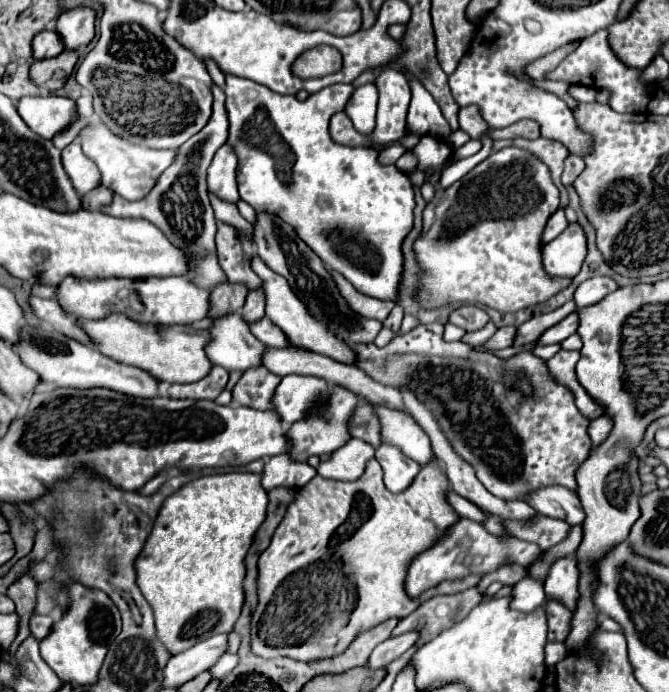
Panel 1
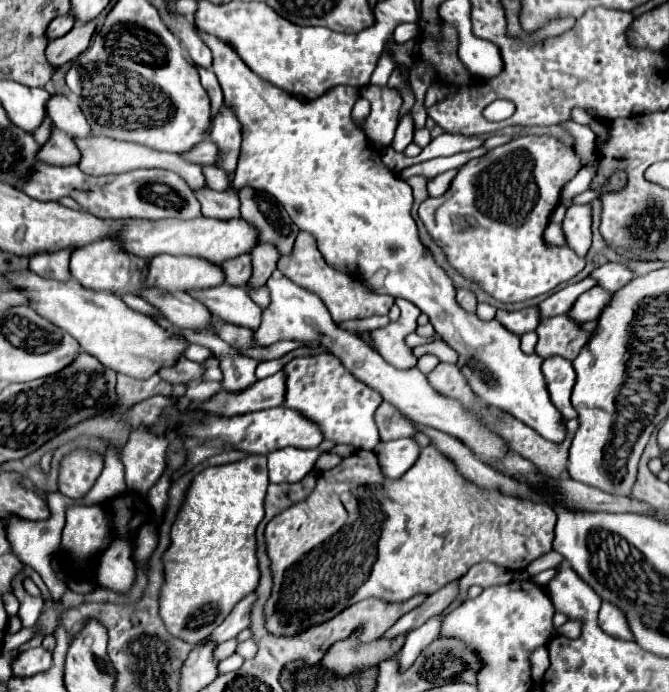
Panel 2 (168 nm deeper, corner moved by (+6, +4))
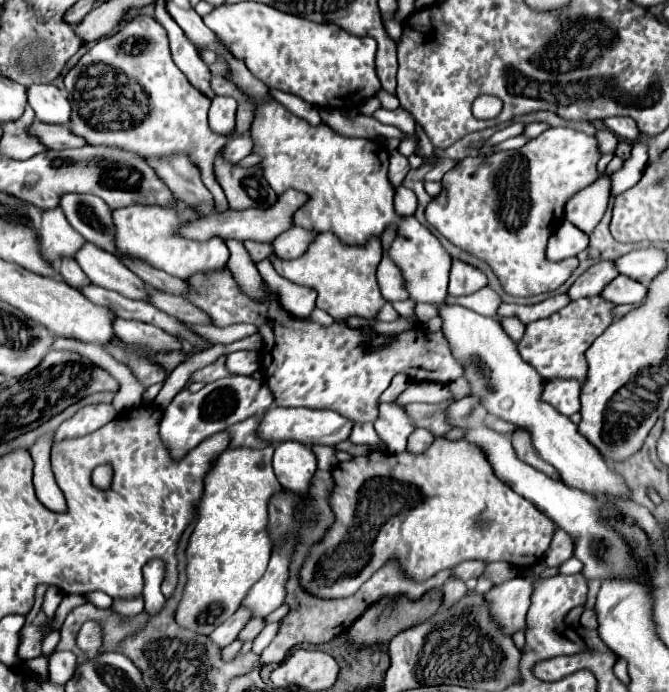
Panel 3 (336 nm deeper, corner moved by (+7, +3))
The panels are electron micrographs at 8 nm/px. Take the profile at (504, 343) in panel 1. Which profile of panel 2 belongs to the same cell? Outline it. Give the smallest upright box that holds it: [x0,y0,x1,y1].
[496,306,540,336]

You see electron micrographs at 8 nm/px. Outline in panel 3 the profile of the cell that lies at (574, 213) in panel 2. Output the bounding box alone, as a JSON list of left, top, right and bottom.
[565,173,611,233]

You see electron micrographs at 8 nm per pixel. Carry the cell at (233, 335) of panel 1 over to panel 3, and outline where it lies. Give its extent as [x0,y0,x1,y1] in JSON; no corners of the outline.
[75,243,147,301]

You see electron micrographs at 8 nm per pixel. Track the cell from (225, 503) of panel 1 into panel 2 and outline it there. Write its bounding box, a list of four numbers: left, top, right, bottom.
[160,456,268,646]

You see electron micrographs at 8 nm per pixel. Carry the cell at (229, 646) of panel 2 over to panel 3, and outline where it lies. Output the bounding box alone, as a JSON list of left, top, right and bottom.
[239,619,265,641]

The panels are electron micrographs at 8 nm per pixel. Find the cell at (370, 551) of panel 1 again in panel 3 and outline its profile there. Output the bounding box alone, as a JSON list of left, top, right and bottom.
[301,437,555,599]

